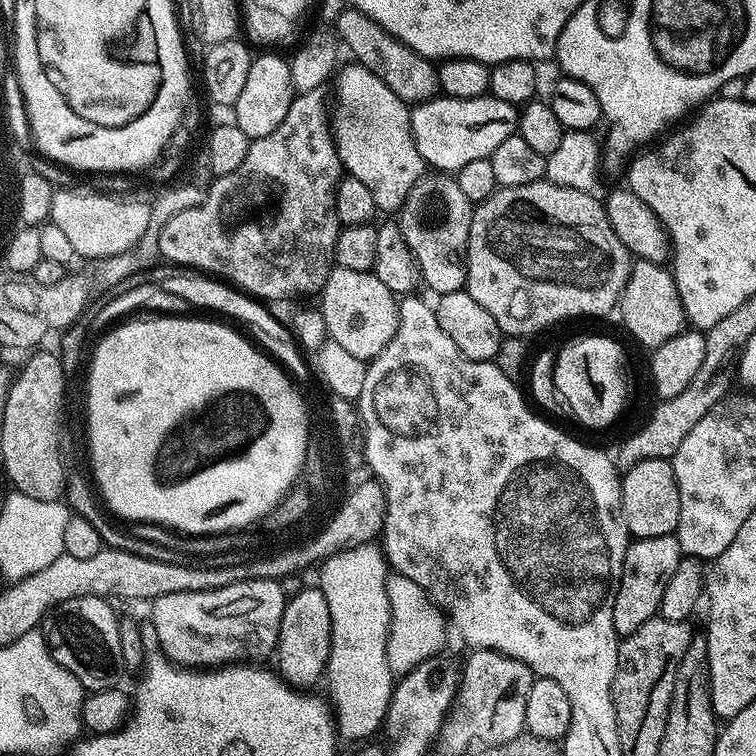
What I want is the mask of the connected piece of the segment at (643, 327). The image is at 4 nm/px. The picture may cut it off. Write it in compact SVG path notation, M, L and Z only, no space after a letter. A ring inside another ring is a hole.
M636 260L632 273L620 296L618 313L624 319L624 328L648 350L655 350L685 331L686 317L682 298L678 294L676 278L664 264L655 264L649 260Z

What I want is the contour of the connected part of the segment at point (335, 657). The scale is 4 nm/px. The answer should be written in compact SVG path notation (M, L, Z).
M375 543L359 544L341 552L335 552L319 565L320 580L318 587L330 606L330 626L332 627L332 645L328 655L326 684L331 711L334 713L334 727L341 737L364 742L385 723L385 716L391 704L394 689L394 674L386 658L386 642L390 626L390 602L386 594L390 565L384 558L383 551Z

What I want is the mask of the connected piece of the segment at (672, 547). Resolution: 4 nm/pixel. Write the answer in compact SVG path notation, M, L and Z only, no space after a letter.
M675 535L659 536L649 540L633 539L629 543L614 598L614 630L617 637L634 634L638 626L642 626L642 622L659 613L662 594L666 594L666 582L670 582L674 570L678 570L681 558L680 543Z

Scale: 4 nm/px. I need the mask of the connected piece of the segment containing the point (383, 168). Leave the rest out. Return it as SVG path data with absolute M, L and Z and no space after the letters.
M348 62L348 65L339 69L338 75L335 77L334 85L336 84L336 104L334 100L334 139L336 141L337 152L340 155L340 162L343 171L347 175L358 178L358 182L363 182L370 189L370 194L374 194L374 202L377 209L381 213L392 212L399 213L404 206L404 200L410 194L412 187L420 183L426 175L426 165L422 154L418 154L418 146L412 137L412 113L409 105L402 102L402 98L398 98L398 94L394 94L394 90L390 90L390 86L386 86L386 82L382 82L382 78L378 78L378 74L374 74L370 70L366 70L358 62Z

